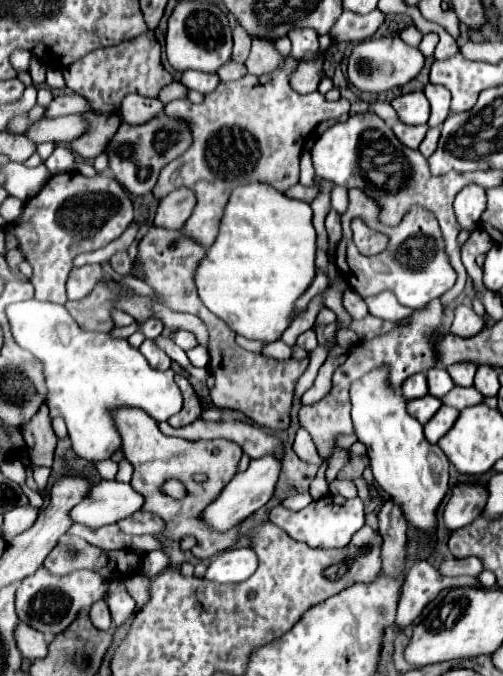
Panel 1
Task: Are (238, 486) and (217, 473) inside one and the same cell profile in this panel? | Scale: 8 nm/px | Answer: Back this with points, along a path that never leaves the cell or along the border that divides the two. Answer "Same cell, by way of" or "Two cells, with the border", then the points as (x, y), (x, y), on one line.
Two cells, with the border (237, 473), (220, 492), (216, 500), (204, 508), (200, 518), (202, 518), (202, 522), (208, 528), (212, 528), (216, 532), (226, 532), (244, 521)

